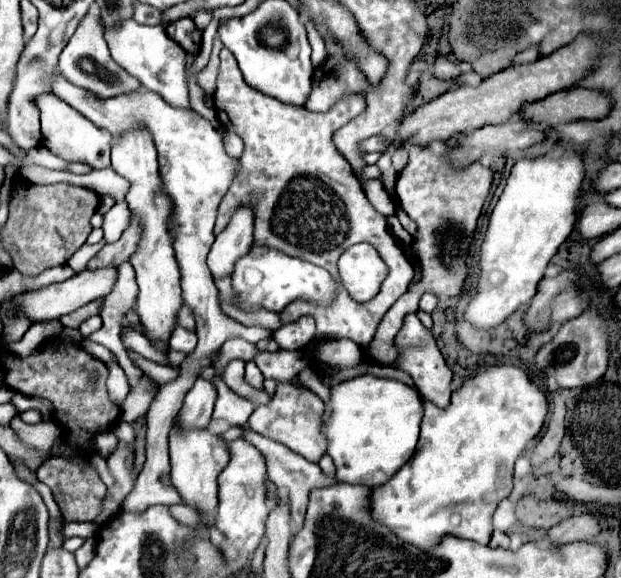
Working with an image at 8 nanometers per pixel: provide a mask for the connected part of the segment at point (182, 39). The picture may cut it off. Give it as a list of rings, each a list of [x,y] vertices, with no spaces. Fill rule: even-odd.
[[[182,18],[182,20],[176,20],[172,24],[166,26],[166,34],[176,40],[176,44],[180,44],[186,52],[190,52],[192,56],[196,56],[198,48],[196,48],[196,42],[200,42],[202,38],[202,30],[196,28],[194,20],[192,18]]]

